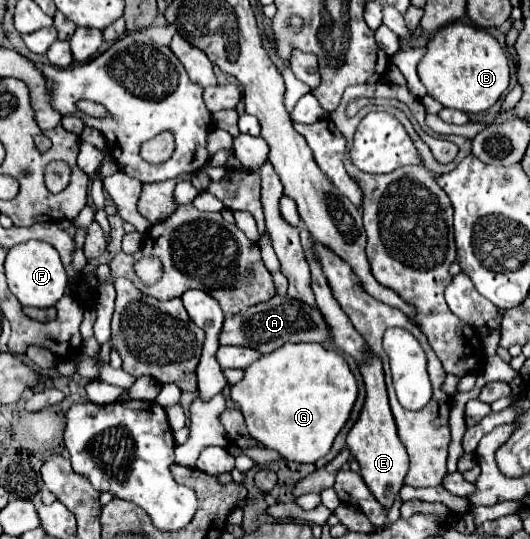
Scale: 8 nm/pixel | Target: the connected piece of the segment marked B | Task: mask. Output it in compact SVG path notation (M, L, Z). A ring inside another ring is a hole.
M456 21L436 31L426 47L428 51L418 65L418 73L428 89L428 95L444 107L464 113L480 113L490 109L508 89L510 67L506 53L500 43L486 33L486 29Z

